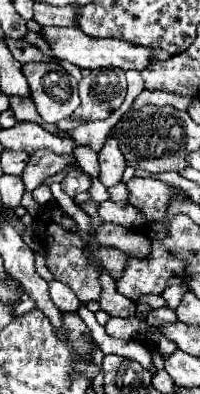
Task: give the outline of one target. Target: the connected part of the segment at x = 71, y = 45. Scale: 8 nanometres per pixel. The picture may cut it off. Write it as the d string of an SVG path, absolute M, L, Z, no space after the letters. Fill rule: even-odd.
M48 26L42 28L42 34L48 34L56 46L50 46L50 50L60 58L66 60L78 68L122 68L122 70L144 70L150 66L154 60L154 52L146 46L136 46L118 38L84 38L80 30L76 28L58 28L58 26Z

